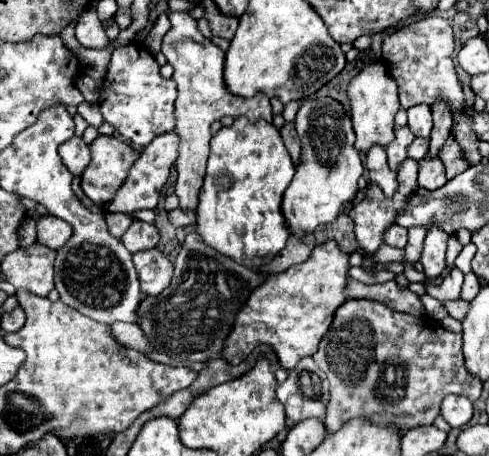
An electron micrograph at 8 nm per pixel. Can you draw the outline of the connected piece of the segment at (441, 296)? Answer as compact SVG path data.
M458 267L450 269L444 275L444 281L440 287L426 287L426 293L436 297L438 301L452 301L460 297L460 289L462 289L462 271Z

